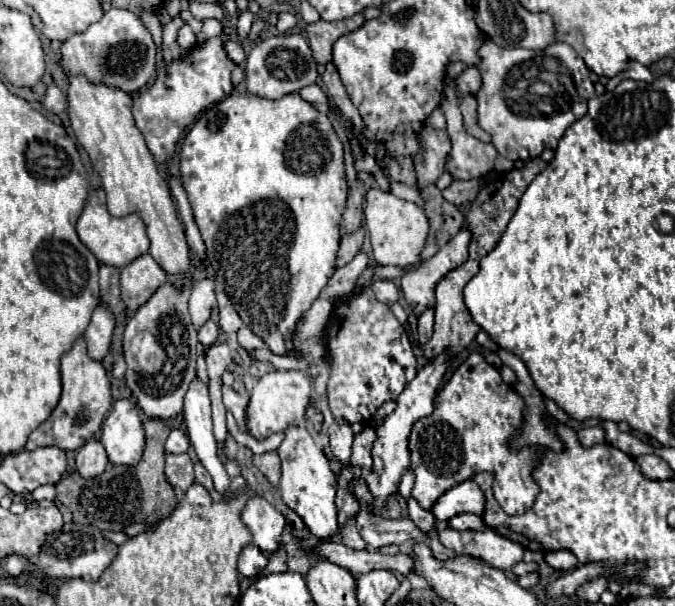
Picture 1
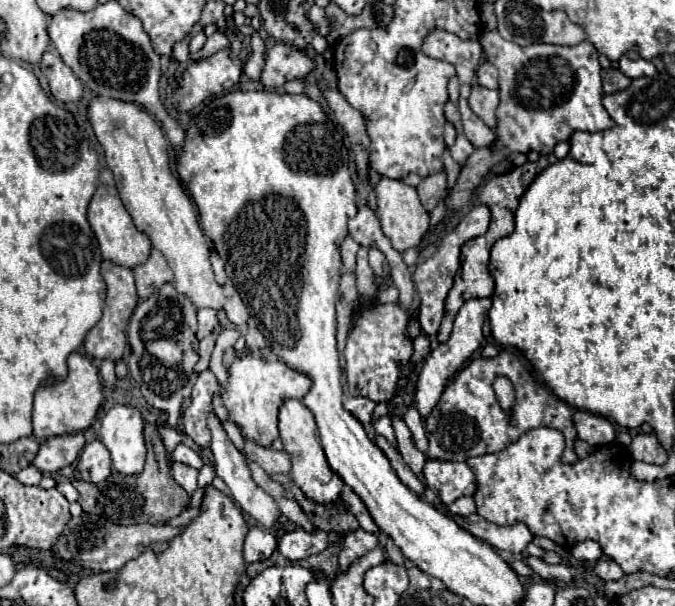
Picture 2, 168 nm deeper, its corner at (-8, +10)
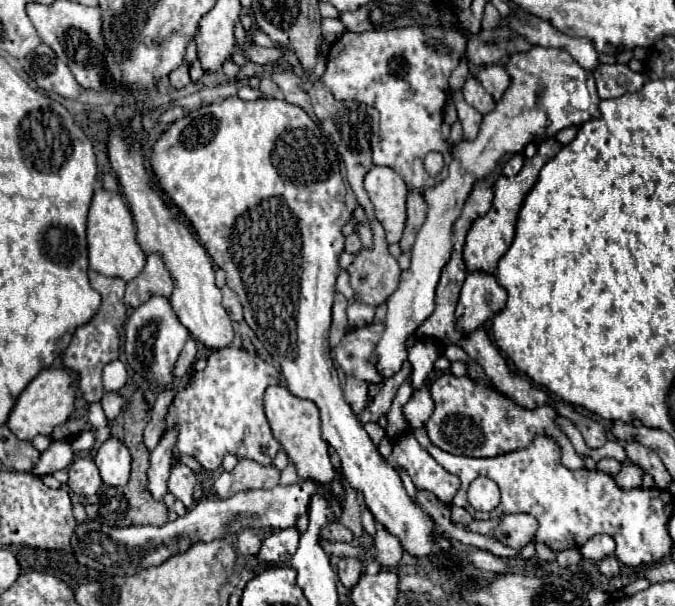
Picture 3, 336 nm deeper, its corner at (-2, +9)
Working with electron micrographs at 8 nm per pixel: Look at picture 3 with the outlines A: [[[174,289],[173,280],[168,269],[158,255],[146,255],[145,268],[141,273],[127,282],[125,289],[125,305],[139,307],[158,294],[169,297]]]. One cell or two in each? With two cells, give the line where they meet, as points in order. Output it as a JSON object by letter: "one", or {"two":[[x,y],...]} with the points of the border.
{"A":"one"}

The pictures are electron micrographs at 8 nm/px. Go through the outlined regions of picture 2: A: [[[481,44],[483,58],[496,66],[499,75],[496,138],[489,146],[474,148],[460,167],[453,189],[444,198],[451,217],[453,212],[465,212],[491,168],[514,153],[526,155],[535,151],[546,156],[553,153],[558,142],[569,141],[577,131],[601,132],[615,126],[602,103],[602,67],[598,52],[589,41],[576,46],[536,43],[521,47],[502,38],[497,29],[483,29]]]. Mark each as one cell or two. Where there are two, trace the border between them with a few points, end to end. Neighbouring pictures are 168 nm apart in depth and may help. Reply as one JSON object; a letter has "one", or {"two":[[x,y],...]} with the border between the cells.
{"A":"one"}

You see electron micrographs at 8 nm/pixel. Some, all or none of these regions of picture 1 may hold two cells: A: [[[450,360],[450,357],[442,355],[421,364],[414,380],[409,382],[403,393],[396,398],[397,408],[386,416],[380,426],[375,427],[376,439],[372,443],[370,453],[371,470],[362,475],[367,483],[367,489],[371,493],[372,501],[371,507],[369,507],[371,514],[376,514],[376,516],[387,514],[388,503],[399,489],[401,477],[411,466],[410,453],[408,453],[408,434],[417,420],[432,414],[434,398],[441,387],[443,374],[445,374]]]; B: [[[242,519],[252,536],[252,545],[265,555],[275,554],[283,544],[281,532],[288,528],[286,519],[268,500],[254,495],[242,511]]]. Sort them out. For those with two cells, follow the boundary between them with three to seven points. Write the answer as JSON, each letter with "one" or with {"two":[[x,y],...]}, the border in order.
{"A":"one","B":"one"}

